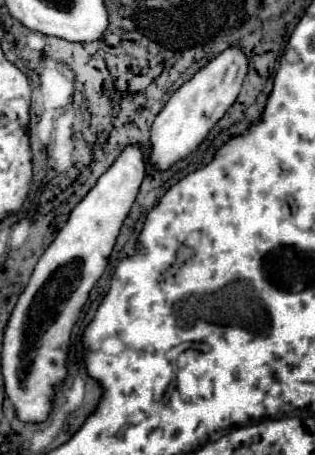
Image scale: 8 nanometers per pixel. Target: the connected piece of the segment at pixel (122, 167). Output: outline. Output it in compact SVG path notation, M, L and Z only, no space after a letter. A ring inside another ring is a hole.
M139 142L125 146L113 166L97 180L89 194L73 208L67 224L39 258L21 292L3 338L3 380L19 420L43 422L51 410L55 386L67 376L65 358L71 328L91 288L107 268L109 254L145 178L145 156Z

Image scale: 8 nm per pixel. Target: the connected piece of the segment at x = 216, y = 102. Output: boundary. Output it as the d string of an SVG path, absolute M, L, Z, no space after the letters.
M233 46L229 50L219 52L209 64L205 64L201 70L197 70L179 90L173 92L165 108L157 114L153 126L151 126L151 164L157 170L167 170L173 162L185 158L193 148L197 148L209 130L215 126L219 118L227 112L227 108L235 102L241 84L247 76L249 58L245 56L243 48Z

